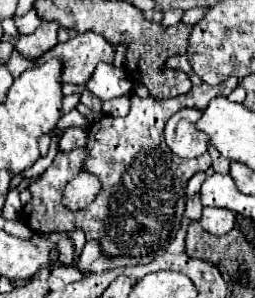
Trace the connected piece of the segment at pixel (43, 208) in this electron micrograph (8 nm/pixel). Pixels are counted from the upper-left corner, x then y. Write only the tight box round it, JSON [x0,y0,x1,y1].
[23,55,237,257]

